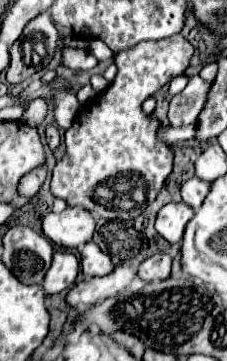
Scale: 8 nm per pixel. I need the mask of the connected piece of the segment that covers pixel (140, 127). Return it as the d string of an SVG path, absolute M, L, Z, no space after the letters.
M172 35L160 41L144 41L138 43L134 49L120 51L114 55L114 63L118 67L118 73L110 87L100 93L92 103L88 103L78 117L74 119L72 127L64 133L66 143L66 155L56 163L52 173L52 195L64 199L68 205L80 205L88 209L92 215L104 217L104 219L136 219L160 193L166 177L172 171L172 151L156 139L156 129L160 127L160 121L150 119L142 111L142 103L162 89L172 75L182 75L188 67L188 61L192 57L194 49L182 35Z

